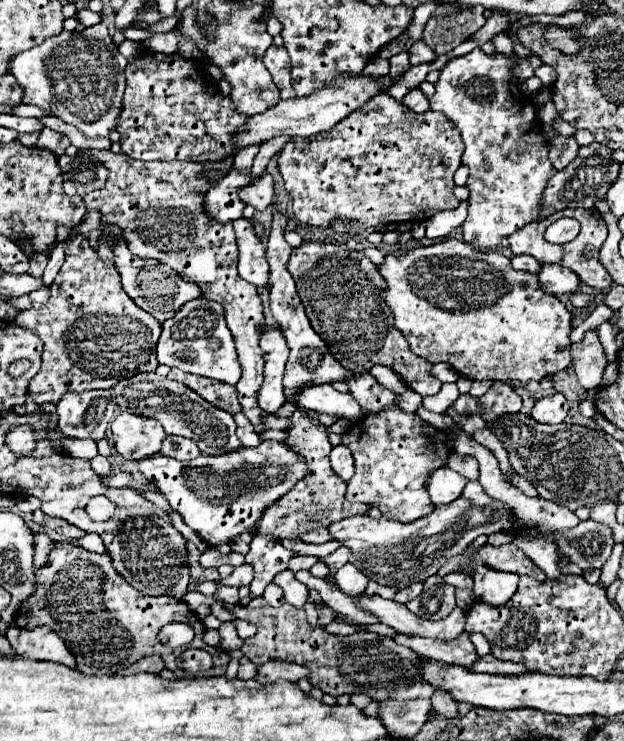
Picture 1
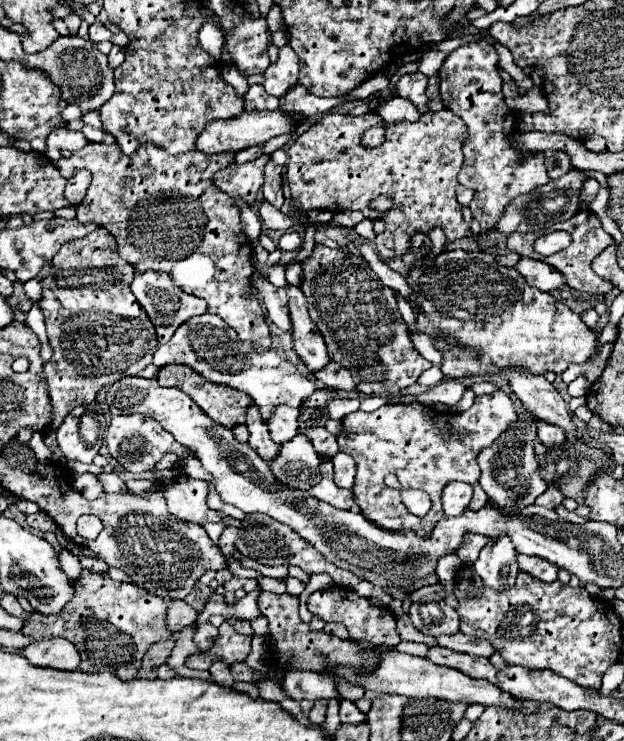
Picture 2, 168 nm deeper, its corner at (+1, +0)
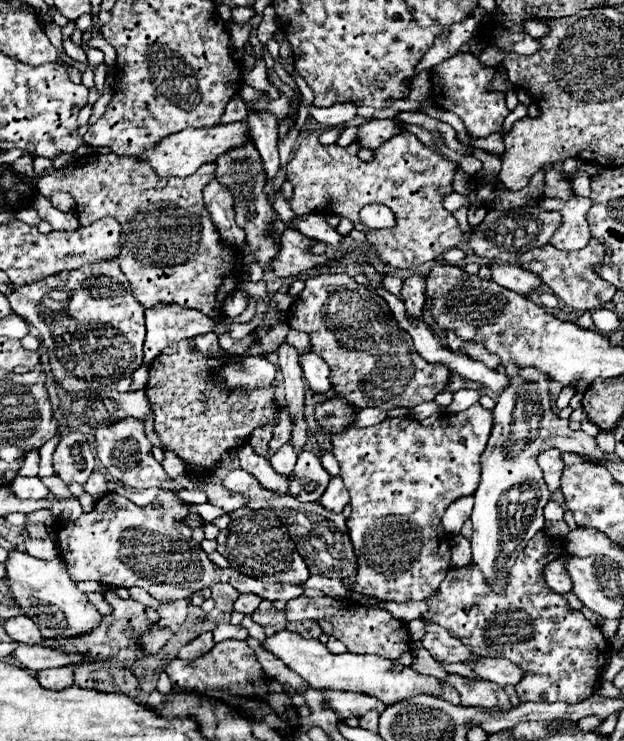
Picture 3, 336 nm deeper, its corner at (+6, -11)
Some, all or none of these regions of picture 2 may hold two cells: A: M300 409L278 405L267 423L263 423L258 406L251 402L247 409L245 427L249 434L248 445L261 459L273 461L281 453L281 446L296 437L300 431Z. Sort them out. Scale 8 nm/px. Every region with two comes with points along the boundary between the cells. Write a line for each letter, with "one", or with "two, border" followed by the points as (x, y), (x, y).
A: two, border (267, 423), (266, 427), (269, 436), (280, 446)

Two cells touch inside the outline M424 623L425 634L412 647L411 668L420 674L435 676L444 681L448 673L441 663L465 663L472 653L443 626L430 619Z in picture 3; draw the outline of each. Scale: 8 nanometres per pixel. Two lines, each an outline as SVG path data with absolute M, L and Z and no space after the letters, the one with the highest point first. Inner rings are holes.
M430 619L425 620L424 623L425 634L417 644L423 646L434 660L440 663L465 663L471 657L472 653L469 649L446 628Z
M415 644L412 647L413 661L411 662L411 668L416 670L420 674L431 675L438 677L439 680L444 681L447 676L443 666L438 660L434 660L433 656L429 654L423 646Z

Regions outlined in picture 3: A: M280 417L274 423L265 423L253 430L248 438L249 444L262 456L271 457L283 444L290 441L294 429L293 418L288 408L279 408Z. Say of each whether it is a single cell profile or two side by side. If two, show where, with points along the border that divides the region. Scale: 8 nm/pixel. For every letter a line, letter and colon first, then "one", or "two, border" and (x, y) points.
A: two, border (276, 422), (268, 442), (268, 455)

